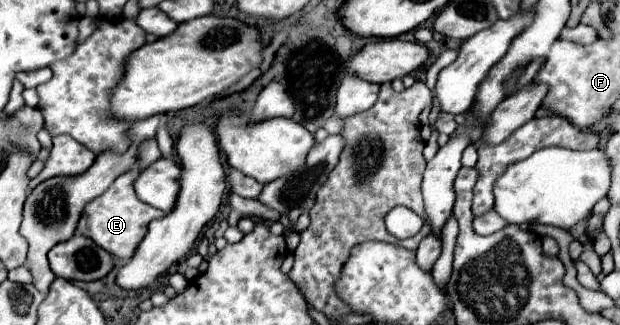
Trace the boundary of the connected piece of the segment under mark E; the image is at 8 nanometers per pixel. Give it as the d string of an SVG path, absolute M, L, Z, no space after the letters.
M136 169L120 175L110 187L108 191L104 191L100 197L96 197L94 201L88 203L88 207L84 207L80 223L78 223L78 233L88 235L94 243L98 243L102 249L106 249L110 255L114 255L116 259L130 259L136 251L136 247L140 245L142 237L146 235L146 227L150 221L164 217L164 211L140 201L134 193L134 179L136 179Z

